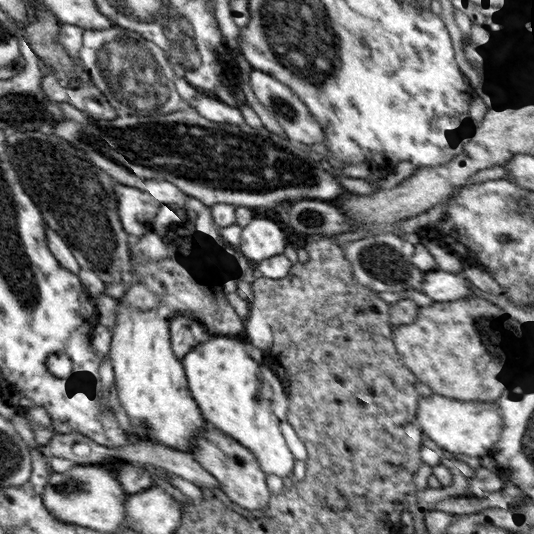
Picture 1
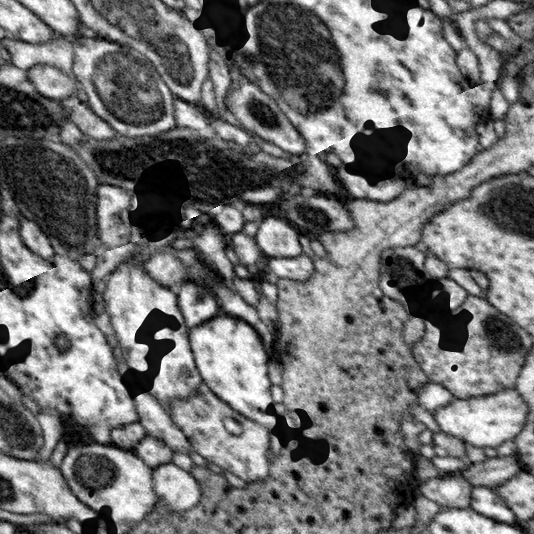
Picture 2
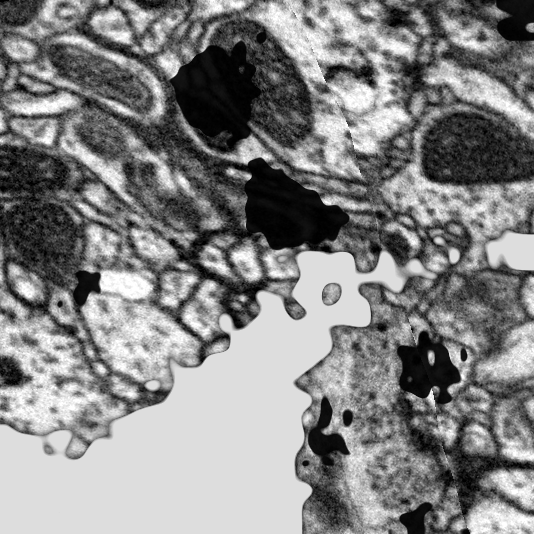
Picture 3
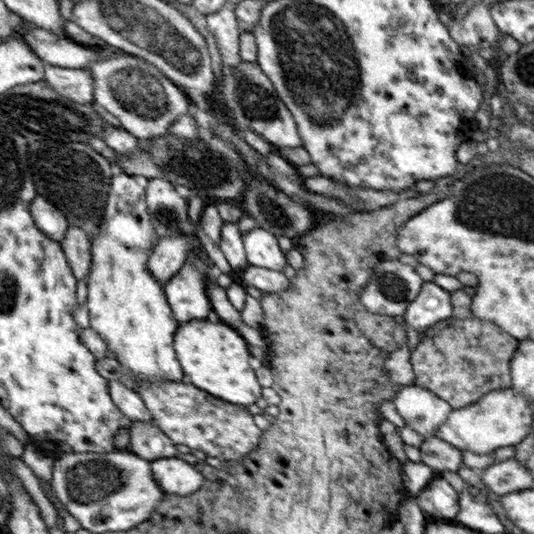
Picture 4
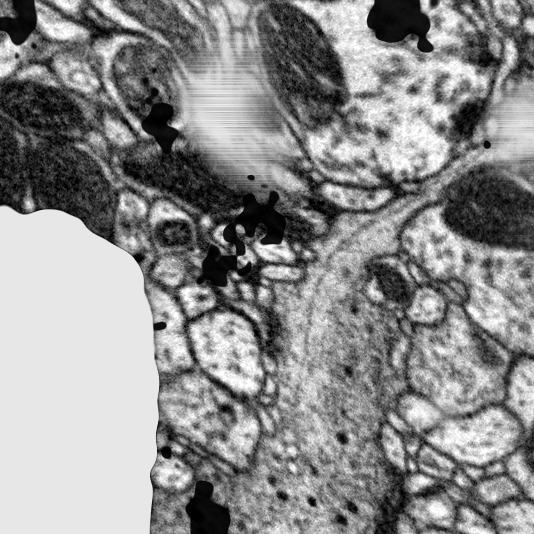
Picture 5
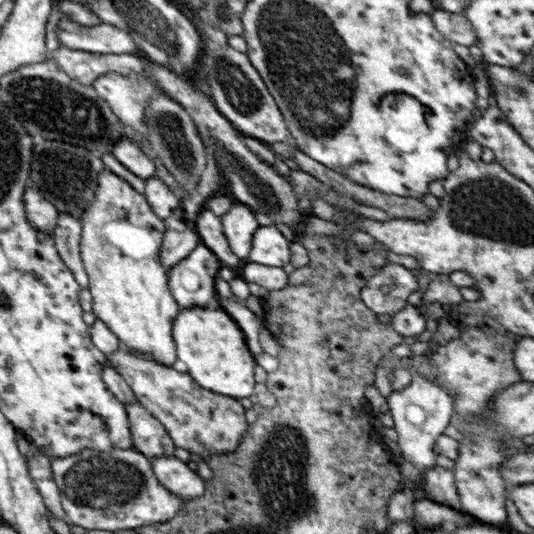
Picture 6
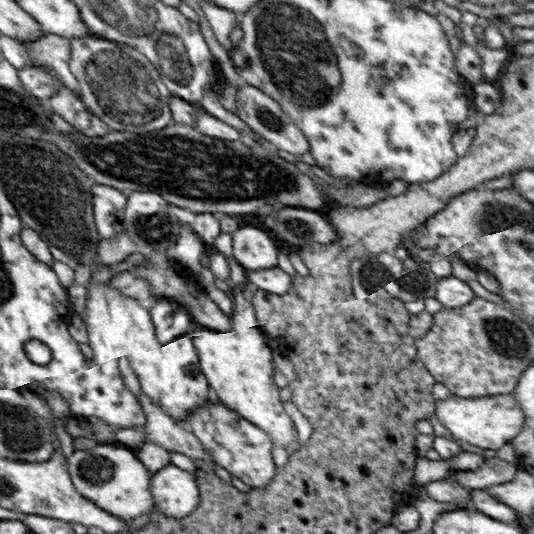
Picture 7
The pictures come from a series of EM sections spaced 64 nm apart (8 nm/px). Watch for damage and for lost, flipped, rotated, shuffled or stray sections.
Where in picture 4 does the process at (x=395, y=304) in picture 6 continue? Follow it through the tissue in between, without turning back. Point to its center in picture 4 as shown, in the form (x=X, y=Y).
(x=392, y=285)

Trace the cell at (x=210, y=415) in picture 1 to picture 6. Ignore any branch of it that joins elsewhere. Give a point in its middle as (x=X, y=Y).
(x=210, y=343)

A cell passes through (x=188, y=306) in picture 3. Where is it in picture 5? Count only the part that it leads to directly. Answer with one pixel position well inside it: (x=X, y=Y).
(x=197, y=295)

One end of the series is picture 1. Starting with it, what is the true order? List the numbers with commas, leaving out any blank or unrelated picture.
1, 7, 2, 5, 4, 3, 6

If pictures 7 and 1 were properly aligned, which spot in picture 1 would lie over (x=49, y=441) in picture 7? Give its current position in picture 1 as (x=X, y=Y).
(x=25, y=462)

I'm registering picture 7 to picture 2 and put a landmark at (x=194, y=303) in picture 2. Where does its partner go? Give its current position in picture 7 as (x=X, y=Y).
(x=169, y=313)

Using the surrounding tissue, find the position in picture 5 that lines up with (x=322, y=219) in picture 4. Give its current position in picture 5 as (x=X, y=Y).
(x=330, y=220)

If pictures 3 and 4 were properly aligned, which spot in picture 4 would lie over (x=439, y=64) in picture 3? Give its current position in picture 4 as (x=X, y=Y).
(x=490, y=125)

